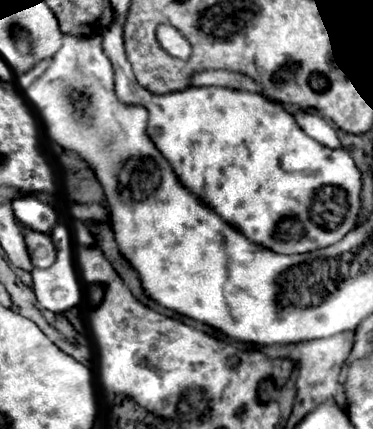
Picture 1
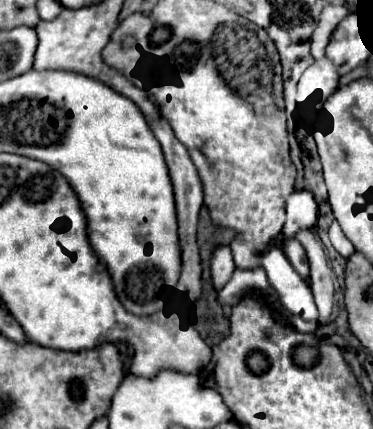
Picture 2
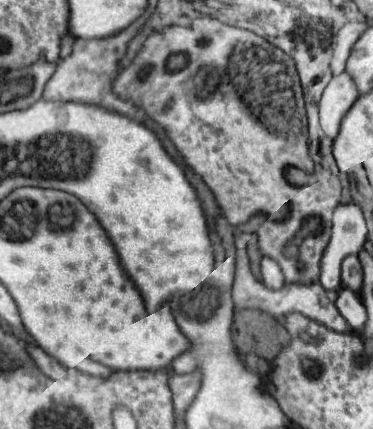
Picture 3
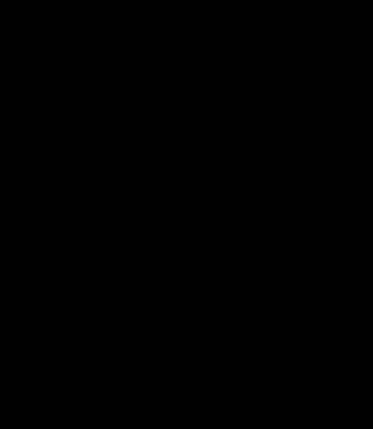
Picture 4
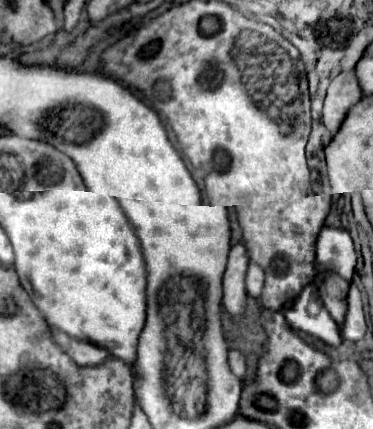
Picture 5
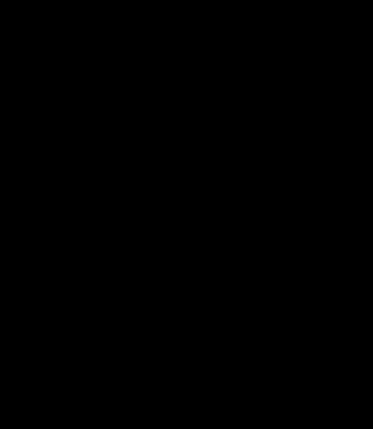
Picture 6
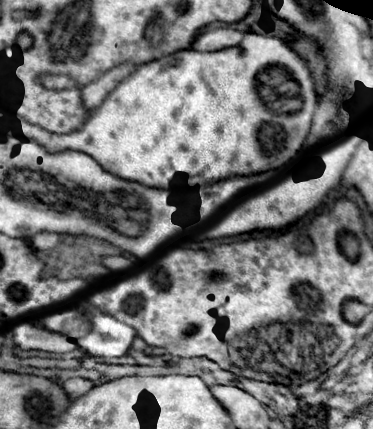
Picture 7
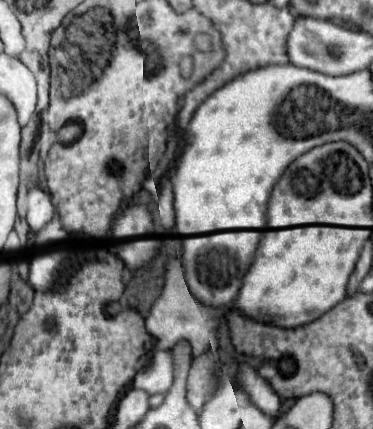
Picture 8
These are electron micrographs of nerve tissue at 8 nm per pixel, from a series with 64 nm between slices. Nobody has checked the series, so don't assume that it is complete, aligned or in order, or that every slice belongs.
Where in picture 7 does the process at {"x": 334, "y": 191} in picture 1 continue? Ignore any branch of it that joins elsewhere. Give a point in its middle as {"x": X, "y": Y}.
{"x": 190, "y": 118}

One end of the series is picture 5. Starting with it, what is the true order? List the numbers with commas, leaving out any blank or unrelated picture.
5, 7, 1, 3, 2, 8

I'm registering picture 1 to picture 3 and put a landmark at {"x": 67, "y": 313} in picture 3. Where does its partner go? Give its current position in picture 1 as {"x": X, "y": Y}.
{"x": 248, "y": 139}

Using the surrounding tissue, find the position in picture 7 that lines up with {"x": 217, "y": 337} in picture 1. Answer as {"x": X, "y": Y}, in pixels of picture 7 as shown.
{"x": 276, "y": 233}

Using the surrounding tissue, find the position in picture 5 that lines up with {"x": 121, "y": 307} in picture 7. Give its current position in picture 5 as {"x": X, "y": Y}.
{"x": 302, "y": 240}

